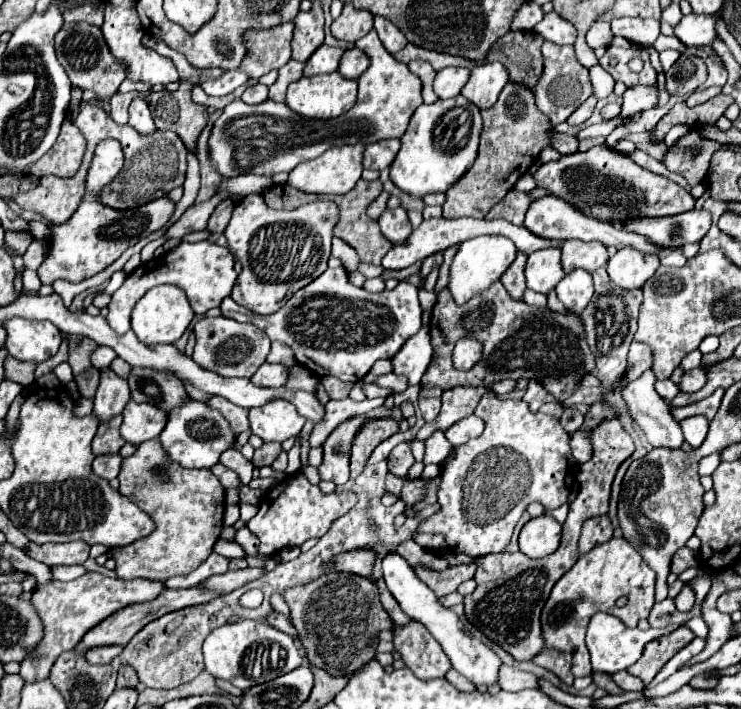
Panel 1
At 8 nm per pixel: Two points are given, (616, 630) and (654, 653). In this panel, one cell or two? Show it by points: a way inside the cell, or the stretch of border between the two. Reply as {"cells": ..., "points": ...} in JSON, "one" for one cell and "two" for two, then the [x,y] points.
{"cells":"two","points":[[628,670],[630,665],[634,665],[640,659],[646,645],[650,641],[670,635],[670,633],[683,626],[690,629],[695,636]]}

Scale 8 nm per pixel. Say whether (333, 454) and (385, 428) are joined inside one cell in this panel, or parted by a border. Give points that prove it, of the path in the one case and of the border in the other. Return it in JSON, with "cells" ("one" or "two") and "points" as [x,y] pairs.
{"cells":"two","points":[[349,478],[351,473],[352,445],[359,430],[361,430],[361,426],[379,418],[390,418],[399,423]]}

